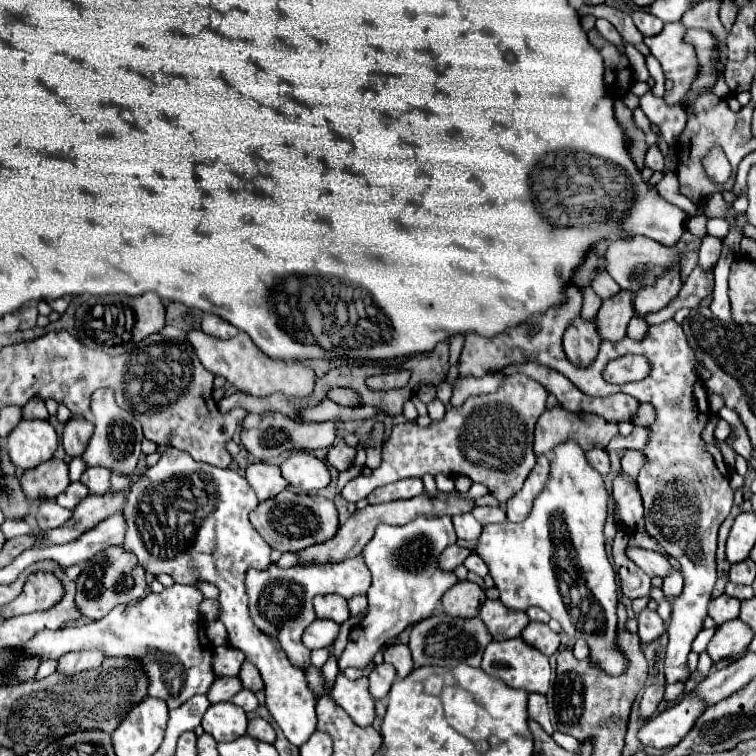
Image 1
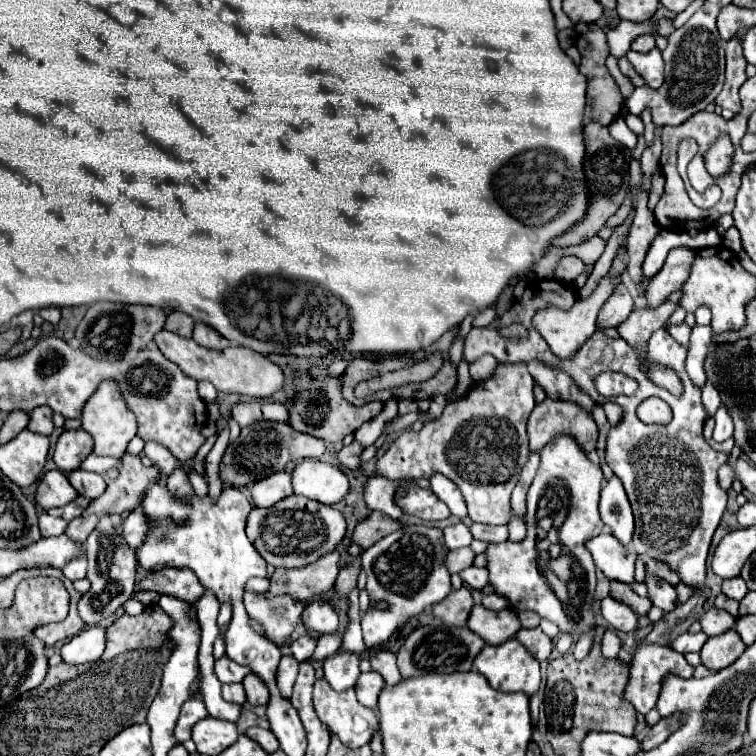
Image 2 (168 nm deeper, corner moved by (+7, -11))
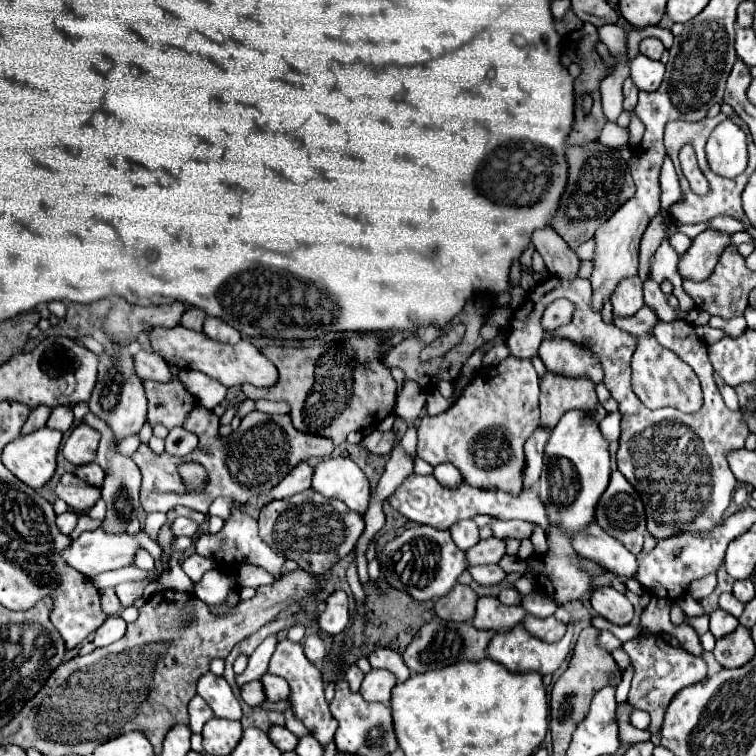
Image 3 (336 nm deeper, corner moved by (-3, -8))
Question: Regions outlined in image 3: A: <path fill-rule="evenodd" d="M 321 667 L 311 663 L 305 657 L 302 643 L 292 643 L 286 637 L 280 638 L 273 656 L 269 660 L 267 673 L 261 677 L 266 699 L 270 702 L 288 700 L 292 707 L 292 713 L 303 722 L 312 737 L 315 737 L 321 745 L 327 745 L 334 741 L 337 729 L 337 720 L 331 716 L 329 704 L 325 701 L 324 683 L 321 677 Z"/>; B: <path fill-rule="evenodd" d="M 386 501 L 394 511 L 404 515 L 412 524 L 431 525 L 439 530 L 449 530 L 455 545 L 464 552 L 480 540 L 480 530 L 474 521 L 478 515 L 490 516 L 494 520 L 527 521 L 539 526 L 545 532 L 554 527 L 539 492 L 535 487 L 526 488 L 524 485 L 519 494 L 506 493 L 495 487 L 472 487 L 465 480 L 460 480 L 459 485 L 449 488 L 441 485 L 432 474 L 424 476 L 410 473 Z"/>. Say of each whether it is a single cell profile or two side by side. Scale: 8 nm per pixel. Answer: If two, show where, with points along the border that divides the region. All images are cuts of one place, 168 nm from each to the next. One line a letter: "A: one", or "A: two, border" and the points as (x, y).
A: two, border (267, 673), (279, 675), (288, 684), (288, 699)
B: two, border (473, 520), (471, 518), (459, 519), (449, 529)

